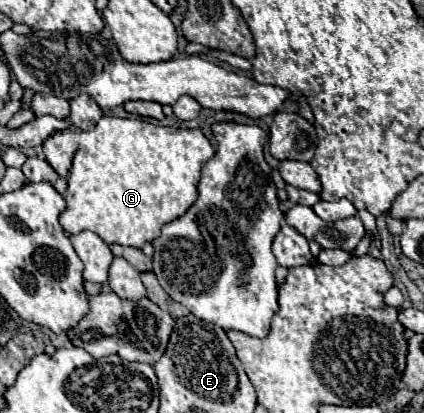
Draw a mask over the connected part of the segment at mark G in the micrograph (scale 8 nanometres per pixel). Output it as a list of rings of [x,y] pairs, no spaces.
[[[103,116],[92,131],[68,129],[54,133],[44,141],[42,147],[52,169],[62,173],[62,178],[68,181],[68,189],[64,193],[68,207],[60,219],[88,219],[88,225],[62,225],[64,231],[76,235],[88,229],[100,235],[108,245],[118,243],[128,247],[142,247],[144,243],[152,243],[160,235],[162,225],[178,219],[188,211],[188,207],[196,201],[196,187],[202,167],[214,157],[214,149],[200,129],[158,127],[144,119],[118,119],[111,116]]]

